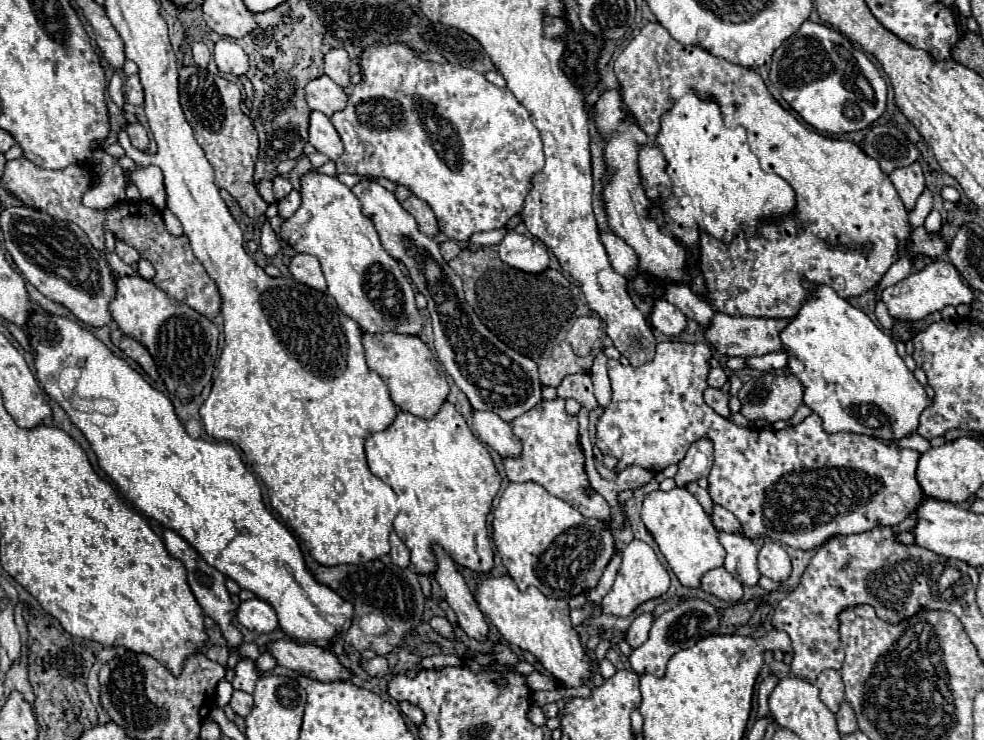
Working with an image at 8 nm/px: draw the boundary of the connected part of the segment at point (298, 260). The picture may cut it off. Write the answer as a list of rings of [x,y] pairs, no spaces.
[[[297,253],[291,259],[289,271],[291,271],[291,275],[293,275],[295,281],[305,283],[305,285],[309,285],[309,287],[313,287],[317,291],[327,291],[327,283],[325,283],[321,265],[319,265],[319,261],[313,255]]]

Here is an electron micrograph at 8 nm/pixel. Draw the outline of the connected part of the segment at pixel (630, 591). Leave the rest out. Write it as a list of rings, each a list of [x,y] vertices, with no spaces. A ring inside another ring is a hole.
[[[633,539],[627,545],[627,549],[623,551],[621,569],[619,569],[619,573],[615,577],[615,583],[613,583],[611,591],[603,597],[599,607],[601,607],[603,615],[629,617],[637,609],[637,605],[641,605],[641,603],[645,603],[649,599],[661,597],[667,589],[669,589],[669,575],[667,575],[665,567],[661,565],[661,561],[657,559],[655,551],[647,543]]]

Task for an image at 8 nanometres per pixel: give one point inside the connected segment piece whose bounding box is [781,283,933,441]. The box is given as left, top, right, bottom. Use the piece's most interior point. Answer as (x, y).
(854, 380)

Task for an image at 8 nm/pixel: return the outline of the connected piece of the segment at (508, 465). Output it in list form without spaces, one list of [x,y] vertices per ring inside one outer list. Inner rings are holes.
[[[553,399],[553,401],[541,401],[537,403],[531,411],[523,413],[519,419],[511,423],[515,435],[523,443],[521,459],[505,459],[505,471],[509,481],[515,483],[525,483],[533,481],[543,485],[551,495],[567,501],[573,505],[577,511],[581,511],[585,517],[595,517],[599,521],[609,521],[611,509],[607,501],[597,495],[585,475],[585,465],[583,465],[583,451],[577,441],[579,433],[579,423],[577,417],[569,417],[565,413],[565,401],[563,399]]]

